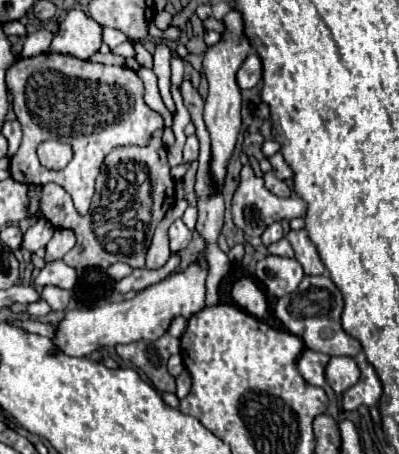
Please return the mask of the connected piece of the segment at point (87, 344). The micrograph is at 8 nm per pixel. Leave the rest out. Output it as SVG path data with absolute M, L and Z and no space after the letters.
M194 262L184 272L174 272L162 282L148 286L132 300L122 300L86 310L66 310L64 320L56 328L54 344L68 356L90 356L100 346L130 344L136 340L156 340L168 330L170 322L176 316L188 318L204 306L204 280L206 268Z

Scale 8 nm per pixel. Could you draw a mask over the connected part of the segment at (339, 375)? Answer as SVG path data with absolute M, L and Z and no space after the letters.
M332 356L324 368L324 376L326 376L326 382L332 386L332 390L336 394L342 394L358 382L360 368L356 360L350 356Z

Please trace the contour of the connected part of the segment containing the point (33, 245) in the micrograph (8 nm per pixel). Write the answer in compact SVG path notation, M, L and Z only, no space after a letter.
M40 218L34 226L30 226L30 228L24 232L22 248L26 248L28 252L36 252L38 248L42 248L42 246L48 244L48 240L52 238L52 234L54 234L54 226L52 226L48 220Z

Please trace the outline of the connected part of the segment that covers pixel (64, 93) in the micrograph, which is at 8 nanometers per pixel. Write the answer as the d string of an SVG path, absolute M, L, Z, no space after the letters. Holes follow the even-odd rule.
M40 54L34 58L20 58L14 62L6 72L6 86L12 92L14 100L14 112L22 124L24 138L18 148L18 152L10 158L10 170L12 178L18 182L26 182L30 186L44 186L48 182L54 182L62 186L74 200L76 210L84 216L90 208L90 200L94 196L94 182L100 174L100 166L104 164L104 158L116 148L116 146L146 146L156 130L162 128L162 116L154 110L150 110L144 102L144 84L138 78L138 74L124 66L106 66L96 64L88 60L80 60L74 56L64 54ZM44 140L60 140L74 148L72 162L62 170L48 170L44 166L32 166L32 156L36 154L36 148Z

